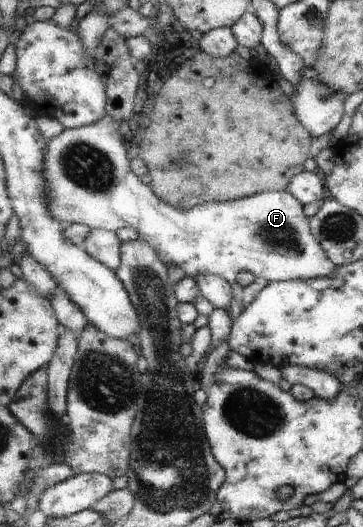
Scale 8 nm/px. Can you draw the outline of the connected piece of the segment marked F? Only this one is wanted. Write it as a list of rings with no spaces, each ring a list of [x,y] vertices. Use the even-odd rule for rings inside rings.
[[[107,113],[104,119],[97,121],[93,124],[85,125],[84,127],[74,129],[63,129],[56,137],[49,140],[45,151],[45,166],[44,176],[48,178],[48,196],[52,198],[52,216],[57,221],[70,222],[72,224],[81,223],[90,226],[92,229],[107,229],[110,231],[116,231],[123,227],[131,227],[137,229],[140,234],[140,238],[146,240],[151,247],[153,247],[161,260],[167,264],[175,264],[186,272],[187,277],[197,278],[199,275],[217,275],[222,276],[230,283],[237,282],[239,274],[243,274],[245,271],[252,272],[258,277],[265,277],[269,282],[273,281],[290,281],[290,280],[313,280],[318,278],[332,277],[338,269],[336,264],[333,264],[332,259],[325,252],[325,249],[321,246],[321,243],[313,236],[312,228],[310,227],[310,217],[305,216],[303,212],[303,203],[297,200],[296,196],[293,196],[289,191],[265,191],[252,197],[243,197],[242,199],[220,202],[220,203],[207,203],[204,205],[196,206],[194,209],[178,209],[176,206],[171,205],[169,202],[159,200],[153,192],[153,187],[150,184],[141,182],[141,178],[137,176],[137,173],[133,172],[131,168],[132,161],[129,161],[129,144],[126,143],[125,138],[121,136],[121,132],[115,128],[115,119]]]

